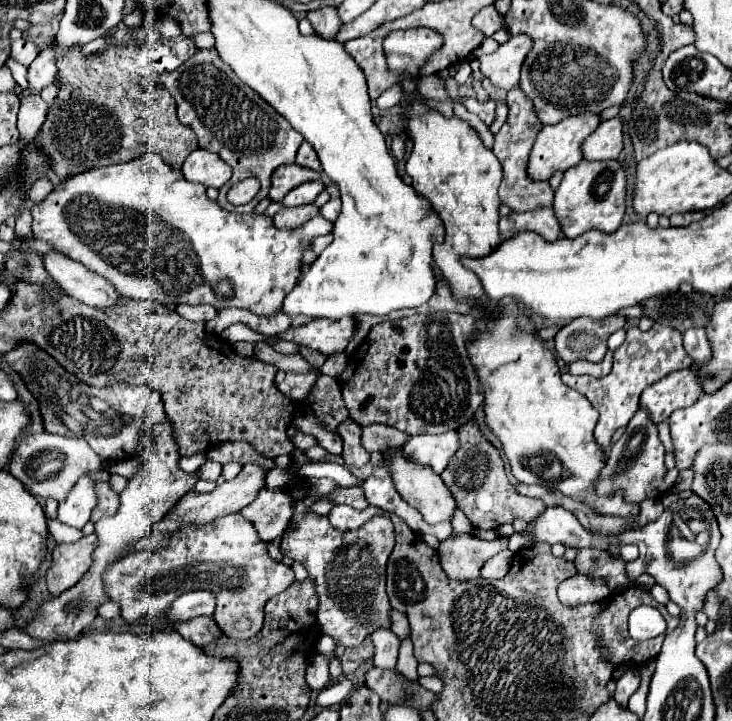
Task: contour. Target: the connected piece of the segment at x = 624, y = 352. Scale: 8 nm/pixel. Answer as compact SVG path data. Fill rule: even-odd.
M653 324L647 332L643 332L637 326L633 326L627 330L625 342L615 350L613 370L607 376L591 378L591 376L573 376L573 374L565 372L561 378L563 378L563 384L581 392L593 404L593 408L599 410L601 416L599 416L599 422L595 428L595 440L603 448L609 448L613 432L621 426L627 426L627 422L639 410L641 392L647 386L651 386L653 382L667 376L669 372L689 368L691 364L693 364L693 360L683 348L683 336L675 328L669 328L663 324Z

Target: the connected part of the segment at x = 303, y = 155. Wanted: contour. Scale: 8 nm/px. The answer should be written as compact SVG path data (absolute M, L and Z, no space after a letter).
M303 142L299 152L297 152L297 160L295 160L299 166L305 166L305 168L311 168L311 170L321 170L321 164L319 164L319 158L317 154L313 152L313 146L309 142Z

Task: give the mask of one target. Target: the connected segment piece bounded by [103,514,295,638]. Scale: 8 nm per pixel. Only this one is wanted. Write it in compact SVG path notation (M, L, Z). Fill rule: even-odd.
M239 514L223 516L219 520L213 520L211 524L183 526L181 532L177 532L171 538L169 546L165 546L161 552L157 552L157 554L149 554L149 552L127 554L121 560L109 564L107 570L103 572L105 592L107 592L109 600L113 600L121 606L121 618L127 624L139 624L139 620L147 618L149 610L151 610L153 622L157 622L157 628L159 628L159 626L163 626L163 620L161 620L163 612L167 612L167 608L181 594L191 592L191 590L211 590L217 594L219 606L229 606L229 616L215 616L215 622L231 638L255 636L263 626L263 608L265 608L267 600L285 592L293 580L295 580L293 570L289 566L285 566L283 562L275 562L269 558L267 544L263 540L259 540L253 524L249 520L243 520L243 516L239 516Z

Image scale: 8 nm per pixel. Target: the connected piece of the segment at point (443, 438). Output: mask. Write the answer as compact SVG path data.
M447 430L443 434L411 436L403 448L407 456L423 466L431 466L437 474L441 474L459 450L459 432Z

